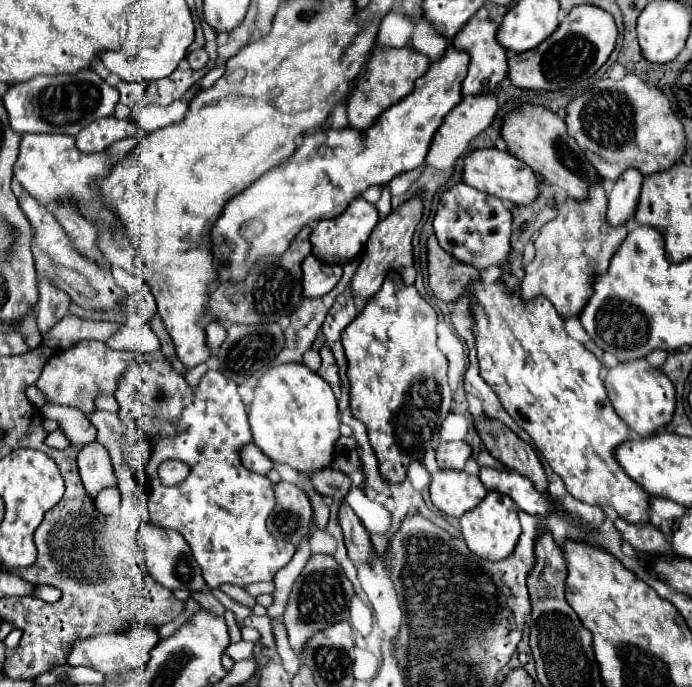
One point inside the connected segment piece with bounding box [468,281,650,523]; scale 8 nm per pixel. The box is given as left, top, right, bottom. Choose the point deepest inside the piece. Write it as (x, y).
(550, 385)

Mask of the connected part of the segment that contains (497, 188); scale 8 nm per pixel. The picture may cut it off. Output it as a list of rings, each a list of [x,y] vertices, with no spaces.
[[[476,149],[468,153],[464,159],[462,179],[466,185],[490,193],[502,201],[510,201],[514,205],[530,205],[540,195],[540,181],[532,173],[532,169],[514,155],[510,155],[508,151],[500,151],[500,149]]]

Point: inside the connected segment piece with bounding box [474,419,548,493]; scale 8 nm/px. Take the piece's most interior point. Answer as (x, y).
(502, 444)

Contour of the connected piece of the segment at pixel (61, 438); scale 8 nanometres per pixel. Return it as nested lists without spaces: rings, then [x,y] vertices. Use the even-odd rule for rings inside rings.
[[[58,429],[46,437],[46,445],[54,447],[54,449],[64,449],[70,445],[70,439],[64,433],[60,433],[60,429]]]

